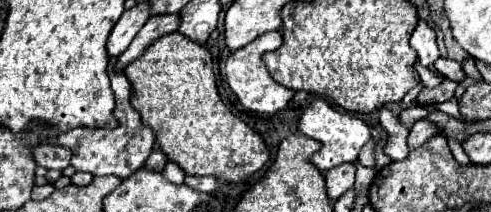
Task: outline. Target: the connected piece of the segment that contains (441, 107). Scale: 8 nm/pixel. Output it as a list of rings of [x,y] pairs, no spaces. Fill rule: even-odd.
[[[452,98],[444,103],[437,104],[435,106],[435,110],[444,112],[454,118],[461,119],[461,121],[469,121],[469,119],[465,119],[465,117],[462,115],[460,117],[458,100],[456,98]]]

